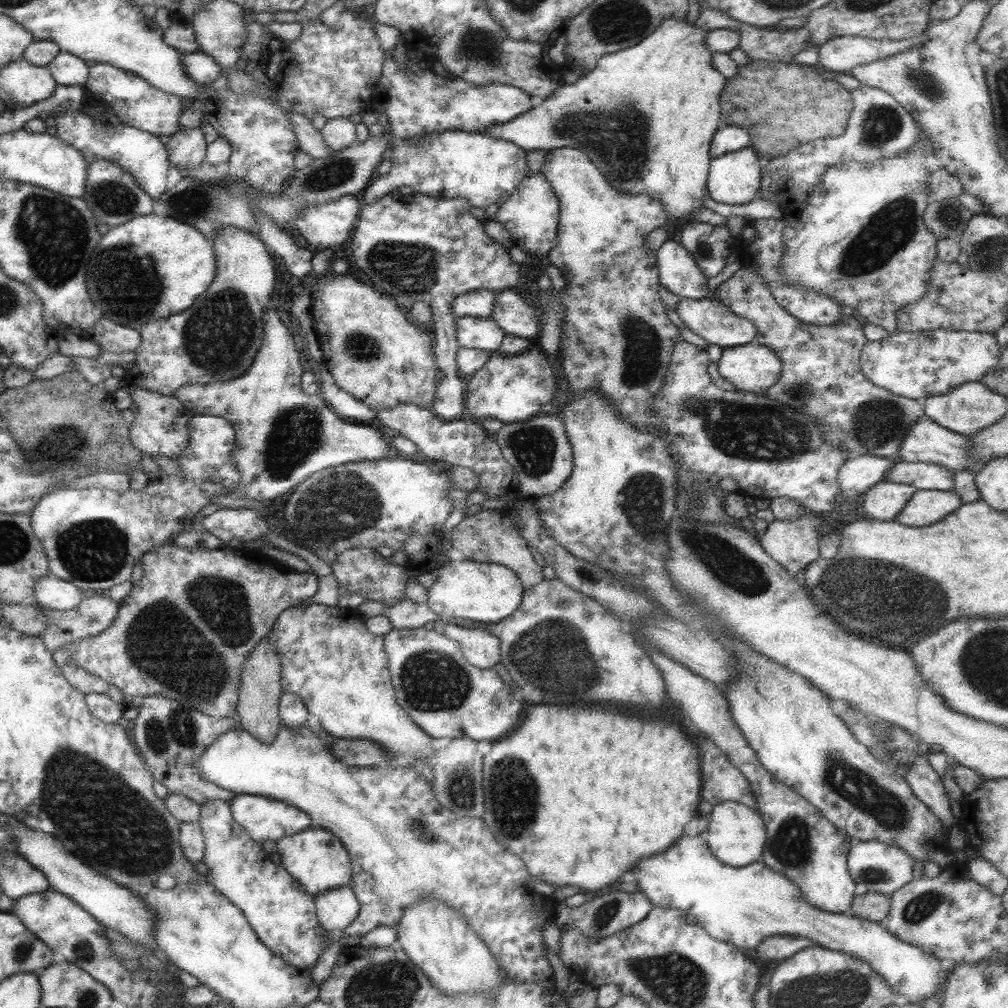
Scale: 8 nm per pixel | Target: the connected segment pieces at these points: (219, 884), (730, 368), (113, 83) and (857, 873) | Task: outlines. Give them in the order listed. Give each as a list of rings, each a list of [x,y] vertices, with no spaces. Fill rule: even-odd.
[[[210,800],[200,806],[198,823],[204,836],[204,859],[208,866],[205,880],[240,908],[262,944],[276,956],[299,969],[314,967],[320,954],[332,943],[328,931],[316,918],[315,900],[283,868],[269,860],[262,845],[252,840],[236,824],[229,802]]]
[[[748,343],[724,348],[717,369],[738,391],[765,392],[778,380],[782,362],[771,348]]]
[[[94,63],[89,67],[87,81],[80,88],[88,98],[100,96],[100,100],[128,126],[152,133],[154,136],[171,136],[180,129],[179,118],[186,105],[180,97],[162,92],[147,80],[109,64]]]
[[[851,839],[847,865],[849,874],[856,882],[856,895],[874,892],[890,896],[913,880],[914,864],[914,859],[904,849],[896,845],[877,840],[860,841],[859,839]]]

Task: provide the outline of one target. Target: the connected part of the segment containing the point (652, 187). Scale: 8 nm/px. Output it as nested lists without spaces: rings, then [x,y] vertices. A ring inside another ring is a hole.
[[[664,19],[652,34],[646,36],[638,44],[600,58],[596,63],[596,67],[590,72],[578,77],[575,82],[565,83],[561,87],[554,89],[552,95],[536,101],[535,105],[528,112],[523,112],[506,124],[488,126],[482,133],[514,143],[526,152],[533,150],[549,151],[552,149],[560,149],[561,147],[578,149],[587,154],[590,152],[588,155],[592,163],[602,171],[602,175],[608,179],[608,183],[612,187],[624,193],[644,193],[654,199],[658,199],[664,205],[664,209],[666,209],[666,215],[668,215],[668,220],[670,220],[668,224],[671,224],[671,221],[674,224],[678,224],[678,221],[682,220],[682,218],[688,218],[690,214],[694,214],[701,207],[706,207],[704,206],[704,195],[706,195],[706,183],[710,163],[713,159],[709,154],[709,148],[714,133],[721,127],[720,117],[722,113],[720,112],[720,94],[724,90],[727,78],[722,76],[713,66],[713,52],[704,43],[706,34],[708,34],[708,30],[702,29],[697,24],[686,21],[686,19]]]

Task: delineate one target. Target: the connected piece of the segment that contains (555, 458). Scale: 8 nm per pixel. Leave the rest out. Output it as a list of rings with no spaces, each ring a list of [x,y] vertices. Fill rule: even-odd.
[[[557,410],[550,414],[540,414],[529,419],[504,424],[494,434],[488,433],[500,449],[502,455],[510,463],[517,474],[519,496],[525,497],[546,496],[562,487],[573,469],[573,452],[564,430],[562,415]]]

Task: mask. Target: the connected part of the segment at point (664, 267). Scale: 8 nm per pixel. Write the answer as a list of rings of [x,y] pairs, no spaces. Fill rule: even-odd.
[[[667,240],[655,253],[659,282],[666,291],[672,292],[679,299],[708,298],[708,278],[680,243]]]

